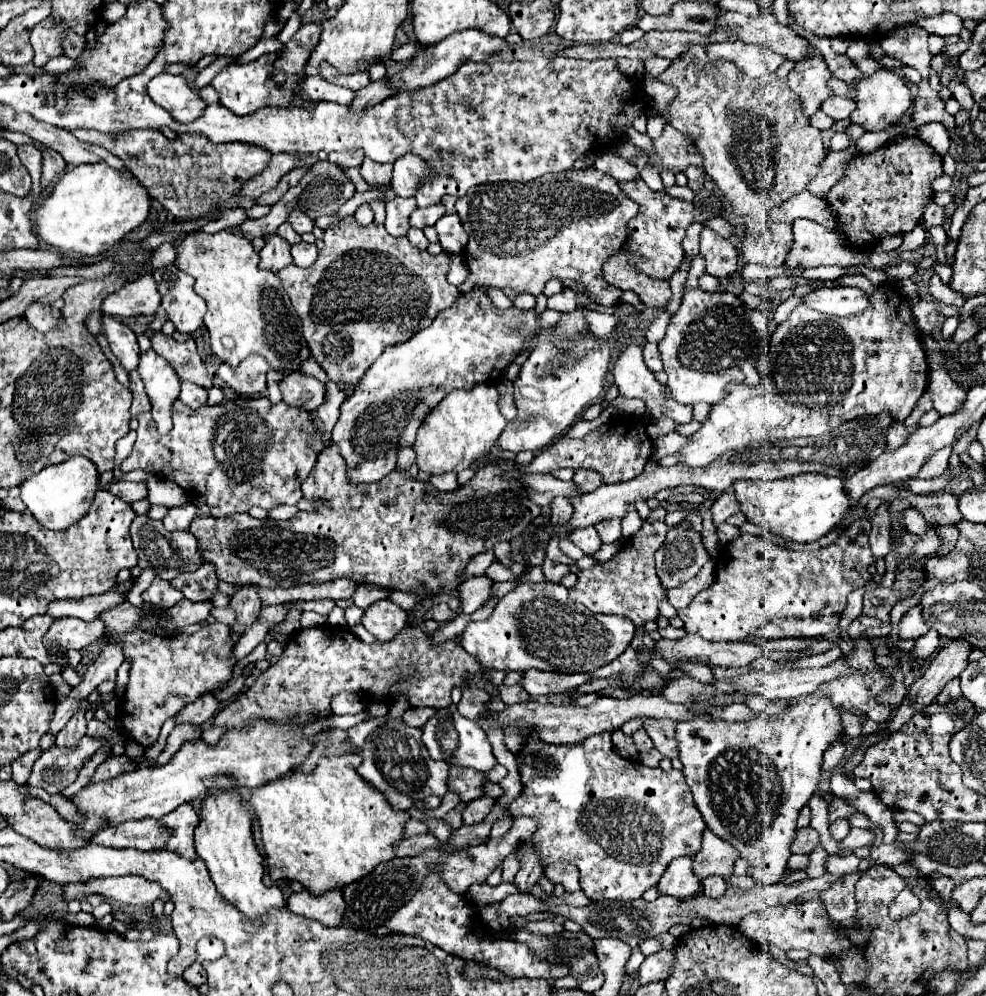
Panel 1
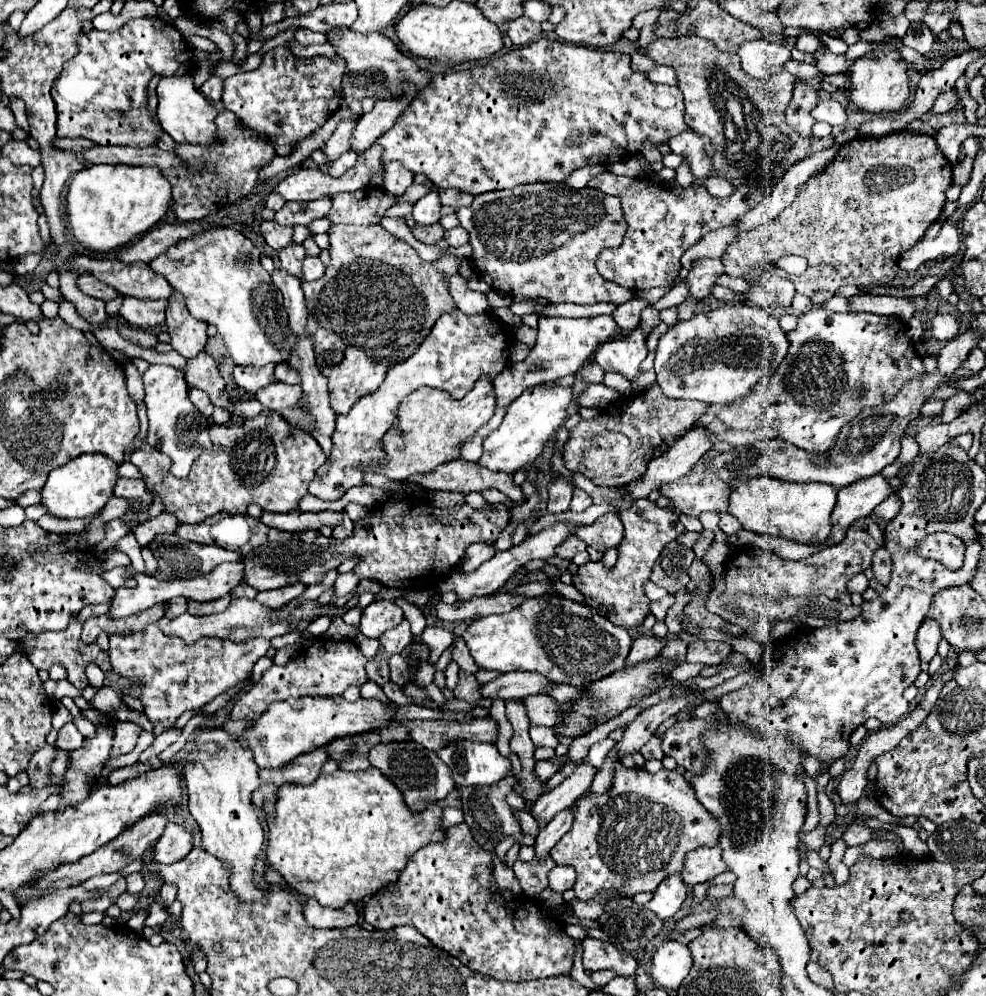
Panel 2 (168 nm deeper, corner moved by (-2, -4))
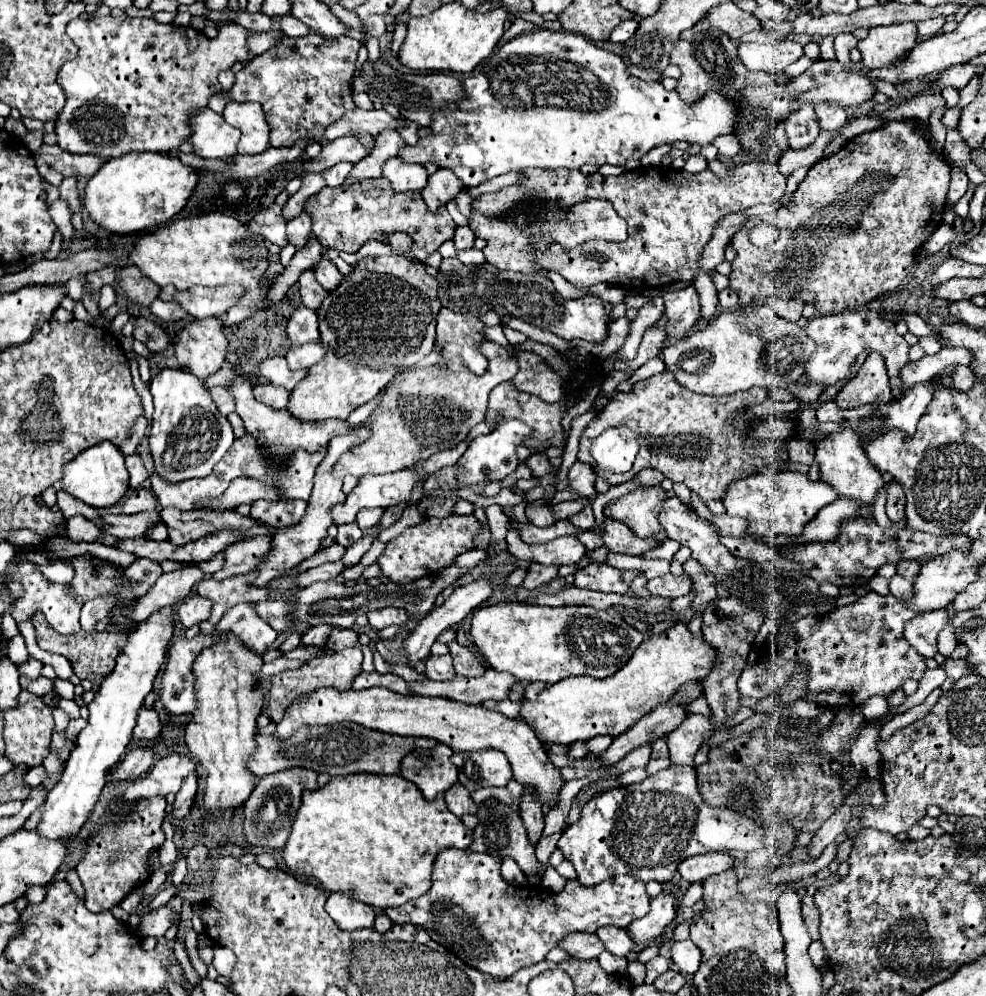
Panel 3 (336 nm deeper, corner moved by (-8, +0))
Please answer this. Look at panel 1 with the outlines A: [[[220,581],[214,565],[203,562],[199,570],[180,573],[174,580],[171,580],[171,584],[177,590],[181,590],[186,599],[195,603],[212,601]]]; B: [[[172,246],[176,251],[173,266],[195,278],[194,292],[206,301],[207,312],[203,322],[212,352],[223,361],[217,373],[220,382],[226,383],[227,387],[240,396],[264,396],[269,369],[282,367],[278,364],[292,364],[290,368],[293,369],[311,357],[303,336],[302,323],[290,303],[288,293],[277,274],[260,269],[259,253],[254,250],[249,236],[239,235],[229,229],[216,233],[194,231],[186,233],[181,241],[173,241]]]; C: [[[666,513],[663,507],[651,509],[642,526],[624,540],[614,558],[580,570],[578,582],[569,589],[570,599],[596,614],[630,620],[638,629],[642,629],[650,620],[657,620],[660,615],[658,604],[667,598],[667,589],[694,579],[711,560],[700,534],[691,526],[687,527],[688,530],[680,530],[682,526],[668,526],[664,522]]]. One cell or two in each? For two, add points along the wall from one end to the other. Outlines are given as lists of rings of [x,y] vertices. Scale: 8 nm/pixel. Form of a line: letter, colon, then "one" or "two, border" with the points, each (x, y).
A: one
B: two, border (223, 363), (236, 366), (248, 355), (256, 352), (265, 359), (271, 368)
C: two, border (673, 527), (665, 535), (654, 553), (655, 573), (666, 589)

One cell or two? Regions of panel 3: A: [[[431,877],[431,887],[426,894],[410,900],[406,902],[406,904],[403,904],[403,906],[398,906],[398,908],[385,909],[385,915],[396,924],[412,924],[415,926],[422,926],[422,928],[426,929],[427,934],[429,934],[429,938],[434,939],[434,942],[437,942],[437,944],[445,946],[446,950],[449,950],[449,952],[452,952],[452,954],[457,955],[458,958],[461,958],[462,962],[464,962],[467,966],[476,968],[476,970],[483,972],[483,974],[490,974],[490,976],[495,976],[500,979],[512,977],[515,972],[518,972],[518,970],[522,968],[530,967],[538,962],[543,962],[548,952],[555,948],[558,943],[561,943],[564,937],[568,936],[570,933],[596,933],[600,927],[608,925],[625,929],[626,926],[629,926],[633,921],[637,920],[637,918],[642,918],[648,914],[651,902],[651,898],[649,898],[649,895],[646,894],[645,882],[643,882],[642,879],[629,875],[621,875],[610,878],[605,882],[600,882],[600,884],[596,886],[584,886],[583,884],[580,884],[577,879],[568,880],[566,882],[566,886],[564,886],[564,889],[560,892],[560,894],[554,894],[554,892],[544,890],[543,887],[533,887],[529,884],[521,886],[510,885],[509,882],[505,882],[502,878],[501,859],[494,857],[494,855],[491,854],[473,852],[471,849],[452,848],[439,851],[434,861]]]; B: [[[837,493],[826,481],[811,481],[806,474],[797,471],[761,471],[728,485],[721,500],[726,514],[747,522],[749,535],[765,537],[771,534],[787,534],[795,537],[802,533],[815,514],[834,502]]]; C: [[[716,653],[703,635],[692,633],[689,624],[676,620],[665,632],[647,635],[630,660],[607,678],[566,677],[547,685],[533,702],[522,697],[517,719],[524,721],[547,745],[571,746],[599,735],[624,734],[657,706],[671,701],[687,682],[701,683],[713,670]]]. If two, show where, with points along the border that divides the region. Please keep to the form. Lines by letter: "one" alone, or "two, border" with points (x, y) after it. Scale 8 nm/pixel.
A: one
B: one
C: one

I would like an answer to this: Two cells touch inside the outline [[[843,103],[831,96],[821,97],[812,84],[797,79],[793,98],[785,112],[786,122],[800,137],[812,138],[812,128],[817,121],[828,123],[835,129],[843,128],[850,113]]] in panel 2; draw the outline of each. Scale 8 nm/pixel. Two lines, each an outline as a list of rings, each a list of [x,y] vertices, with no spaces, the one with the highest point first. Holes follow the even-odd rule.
[[[797,79],[785,118],[788,125],[800,134],[800,137],[812,138],[812,128],[817,120],[814,120],[811,112],[821,99],[818,90],[812,84]]]
[[[824,96],[819,104],[812,109],[811,116],[814,120],[830,124],[835,129],[843,128],[847,125],[849,108],[846,110],[842,106],[844,102],[834,100],[831,96]]]

